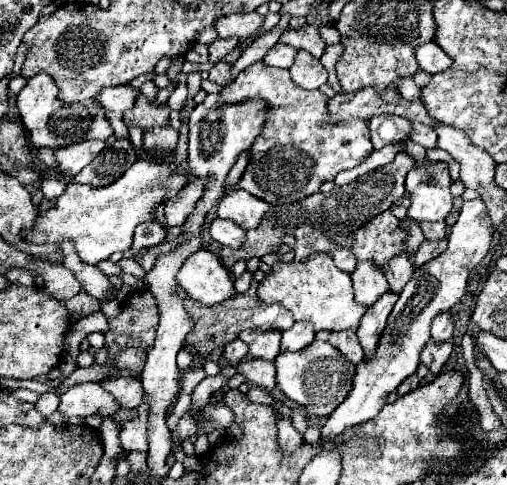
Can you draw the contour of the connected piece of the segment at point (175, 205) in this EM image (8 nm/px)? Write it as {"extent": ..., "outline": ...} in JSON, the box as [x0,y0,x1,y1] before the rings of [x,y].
{"extent":[164,180,204,230],"outline":[[[190,180],[180,190],[180,194],[176,194],[168,202],[164,202],[164,206],[166,206],[166,230],[184,224],[186,216],[194,210],[198,198],[202,196],[202,190],[204,190],[204,180]]]}

